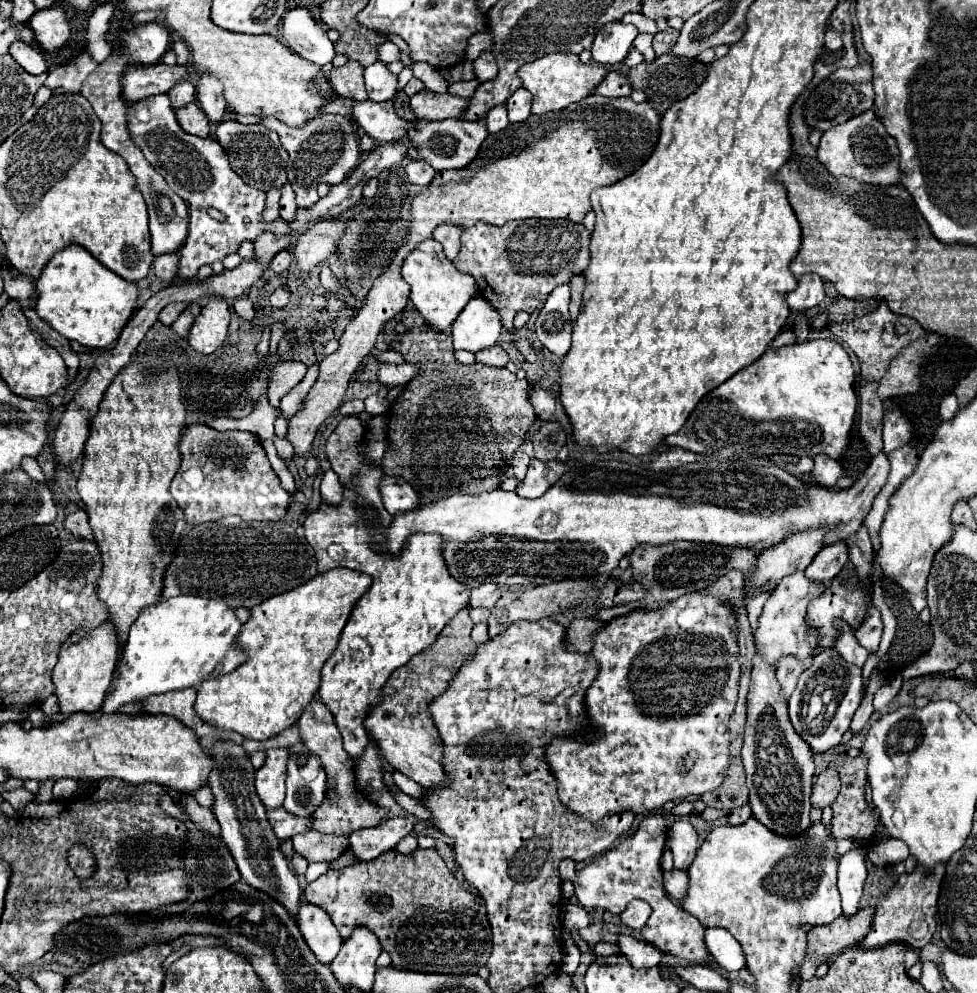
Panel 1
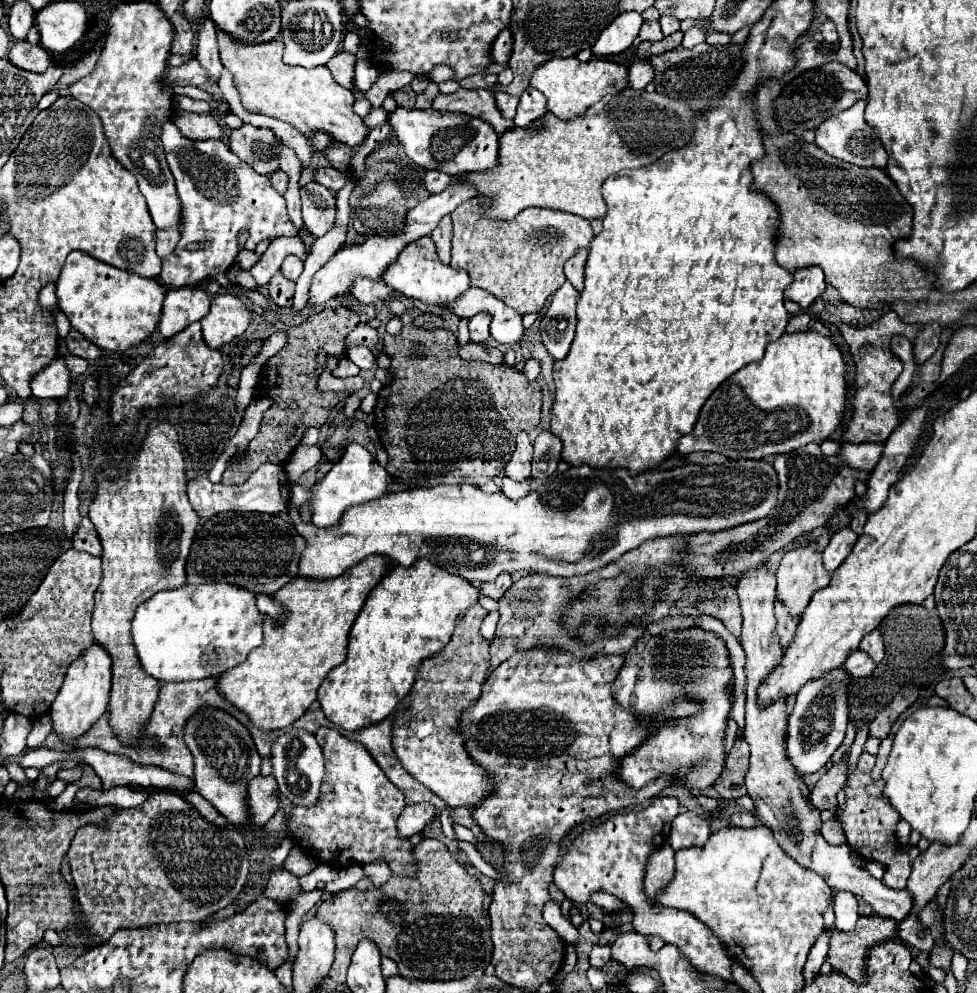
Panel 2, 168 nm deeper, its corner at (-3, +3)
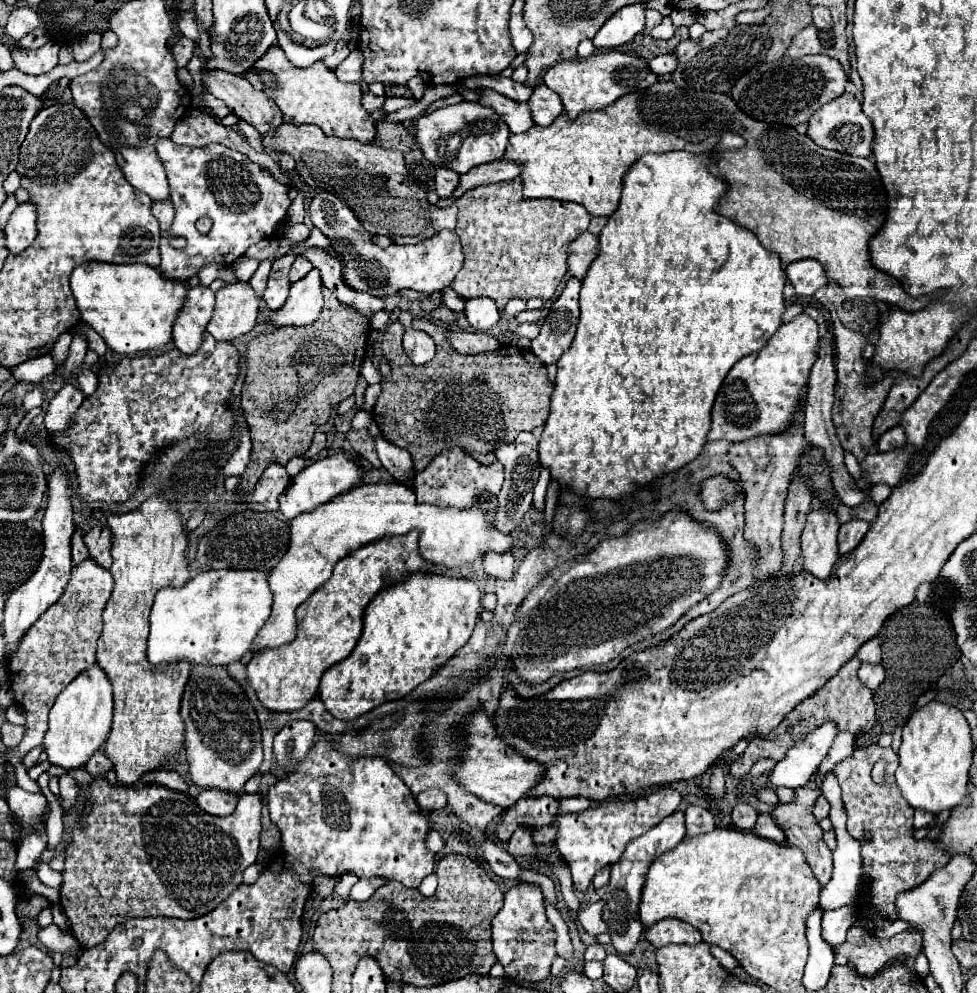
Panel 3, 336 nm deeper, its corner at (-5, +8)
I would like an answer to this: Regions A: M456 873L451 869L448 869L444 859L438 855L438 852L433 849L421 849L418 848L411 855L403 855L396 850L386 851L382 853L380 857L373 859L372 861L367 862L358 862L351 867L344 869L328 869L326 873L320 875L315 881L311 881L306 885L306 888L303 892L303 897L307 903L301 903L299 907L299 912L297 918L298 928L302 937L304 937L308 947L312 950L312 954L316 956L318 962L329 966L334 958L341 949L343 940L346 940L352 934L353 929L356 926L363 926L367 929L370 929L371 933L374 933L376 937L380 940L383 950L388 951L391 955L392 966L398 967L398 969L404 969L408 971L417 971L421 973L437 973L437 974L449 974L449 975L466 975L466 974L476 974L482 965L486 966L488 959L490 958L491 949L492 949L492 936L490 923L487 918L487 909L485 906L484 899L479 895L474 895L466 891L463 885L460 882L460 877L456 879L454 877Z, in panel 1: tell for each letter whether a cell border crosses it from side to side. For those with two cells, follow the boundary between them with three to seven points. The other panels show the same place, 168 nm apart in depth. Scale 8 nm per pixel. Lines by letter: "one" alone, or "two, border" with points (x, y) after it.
A: two, border (307, 902), (317, 904), (328, 915), (342, 940)

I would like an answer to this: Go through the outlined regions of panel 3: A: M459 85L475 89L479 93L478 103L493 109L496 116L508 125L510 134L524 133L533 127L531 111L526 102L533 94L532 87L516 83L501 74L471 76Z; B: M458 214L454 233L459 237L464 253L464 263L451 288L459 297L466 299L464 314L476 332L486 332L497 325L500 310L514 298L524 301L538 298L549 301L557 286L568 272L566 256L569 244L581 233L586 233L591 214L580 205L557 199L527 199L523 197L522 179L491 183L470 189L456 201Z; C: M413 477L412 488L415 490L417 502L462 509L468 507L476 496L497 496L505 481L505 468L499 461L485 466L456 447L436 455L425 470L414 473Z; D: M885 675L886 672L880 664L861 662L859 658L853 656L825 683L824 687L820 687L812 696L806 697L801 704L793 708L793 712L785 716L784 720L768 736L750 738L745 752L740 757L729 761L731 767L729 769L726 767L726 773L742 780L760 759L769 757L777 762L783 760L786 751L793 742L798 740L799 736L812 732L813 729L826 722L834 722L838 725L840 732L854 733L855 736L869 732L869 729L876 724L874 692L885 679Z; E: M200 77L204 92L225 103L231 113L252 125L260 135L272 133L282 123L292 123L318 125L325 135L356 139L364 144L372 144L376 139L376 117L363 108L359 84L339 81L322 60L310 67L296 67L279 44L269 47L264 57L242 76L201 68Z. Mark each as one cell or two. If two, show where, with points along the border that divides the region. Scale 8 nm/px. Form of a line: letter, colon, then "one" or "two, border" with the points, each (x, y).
A: two, border (475, 89), (478, 86), (489, 87), (514, 100), (525, 102)
B: two, border (466, 300), (476, 296), (487, 296), (499, 310)
C: one
D: two, border (861, 662), (857, 669), (858, 679), (874, 691)
E: two, border (243, 74), (255, 88), (260, 89), (272, 100), (280, 111), (284, 122)

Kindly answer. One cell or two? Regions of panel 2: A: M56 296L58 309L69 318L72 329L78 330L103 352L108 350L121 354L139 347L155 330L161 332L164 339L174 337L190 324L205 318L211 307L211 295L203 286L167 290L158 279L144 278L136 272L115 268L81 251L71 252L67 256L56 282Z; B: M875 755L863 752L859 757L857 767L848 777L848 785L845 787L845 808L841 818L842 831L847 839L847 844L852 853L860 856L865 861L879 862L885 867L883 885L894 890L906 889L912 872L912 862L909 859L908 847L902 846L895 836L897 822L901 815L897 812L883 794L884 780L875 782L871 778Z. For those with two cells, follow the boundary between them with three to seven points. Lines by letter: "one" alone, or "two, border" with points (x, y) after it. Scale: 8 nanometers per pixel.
A: two, border (167, 290), (158, 319), (158, 329)
B: one

